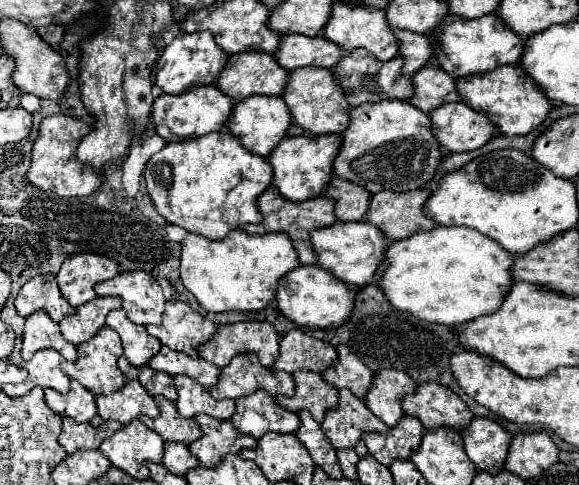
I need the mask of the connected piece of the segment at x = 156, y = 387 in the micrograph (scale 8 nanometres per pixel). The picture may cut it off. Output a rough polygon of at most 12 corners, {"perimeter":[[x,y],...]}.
{"perimeter":[[125,357],[119,369],[139,381],[151,397],[177,401],[173,377],[151,367],[133,367]]}

